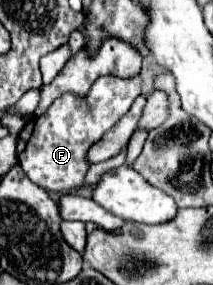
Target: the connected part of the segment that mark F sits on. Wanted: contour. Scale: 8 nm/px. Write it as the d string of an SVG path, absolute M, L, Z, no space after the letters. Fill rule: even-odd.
M99 78L87 98L73 98L73 94L61 96L45 114L33 118L17 136L17 160L27 174L27 178L53 192L65 192L77 188L87 170L89 162L85 162L85 154L93 142L101 140L101 136L117 124L121 116L127 114L133 100L139 96L141 78Z

